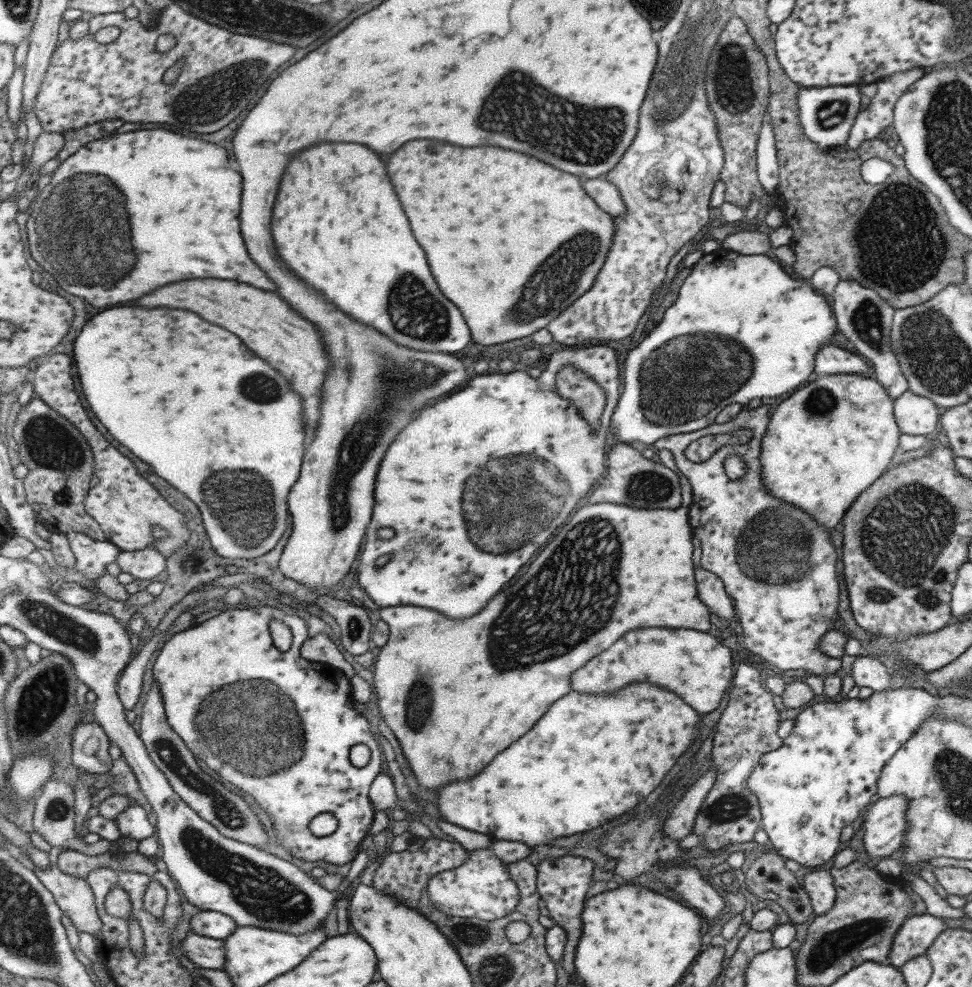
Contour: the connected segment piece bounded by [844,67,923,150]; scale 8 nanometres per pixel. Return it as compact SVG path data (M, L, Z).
M917 67L876 81L876 93L866 108L861 109L854 118L844 148L855 150L864 141L869 142L870 139L881 136L885 130L890 131L897 97L921 76L923 70Z

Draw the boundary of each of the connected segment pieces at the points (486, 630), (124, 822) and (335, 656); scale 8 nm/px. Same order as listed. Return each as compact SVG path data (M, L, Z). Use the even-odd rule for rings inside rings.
M585 504L571 516L569 524L559 528L559 532L551 538L549 546L545 546L535 556L535 560L527 566L527 570L509 588L503 588L499 594L495 594L491 598L491 604L485 604L477 616L471 616L465 620L451 620L451 618L447 620L445 615L419 606L403 605L380 608L377 614L387 624L389 635L372 665L371 683L369 684L373 686L375 696L377 696L379 715L400 744L402 755L417 784L433 792L436 788L447 785L449 782L465 781L465 778L475 776L479 770L483 770L493 760L495 754L499 754L519 736L523 736L547 712L547 708L555 703L555 700L559 700L561 696L571 691L571 674L575 670L583 667L589 658L597 656L601 650L609 648L623 632L633 630L633 628L649 628L649 626L695 628L699 632L705 632L711 626L711 622L709 622L707 608L699 604L697 592L695 592L693 564L691 564L693 548L691 548L691 534L687 526L688 519L688 507L683 505L674 509L641 510L641 508L625 508L623 504ZM411 684L413 686L419 684L421 706L417 706L417 688L411 688Z
M133 803L124 811L121 811L113 820L120 831L121 836L137 839L153 836L153 832L157 826L151 824L147 810L143 810L143 806Z
M319 633L302 645L301 656L307 661L324 663L338 669L347 679L354 676L351 664L342 656L342 651L337 647L327 633Z

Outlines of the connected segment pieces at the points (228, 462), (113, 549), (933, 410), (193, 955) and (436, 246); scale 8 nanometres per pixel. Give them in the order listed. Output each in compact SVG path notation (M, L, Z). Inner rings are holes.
M121 306L111 308L101 314L97 314L89 324L85 324L83 332L79 334L75 342L75 364L80 380L82 393L86 397L92 412L107 426L121 444L125 444L131 452L135 452L143 462L151 464L159 476L163 476L167 482L175 484L187 498L195 500L199 508L203 508L203 520L205 520L206 531L210 536L214 549L223 557L235 560L251 560L259 558L271 552L275 543L285 528L287 528L287 492L297 480L300 473L300 464L303 456L303 440L305 434L302 426L302 397L293 394L290 386L287 386L286 378L277 374L269 361L261 360L251 352L239 336L233 332L209 324L195 312L185 310L171 310L171 308L139 308L139 306Z
M68 532L66 536L76 559L76 569L85 580L97 585L98 579L107 573L107 566L116 562L122 549L110 540L95 540L81 532Z
M907 390L892 399L892 413L900 434L925 437L936 429L941 409L927 397Z
M189 931L181 941L182 952L198 967L213 970L226 968L226 941L201 936L195 931Z
M411 140L387 158L387 176L393 184L393 190L401 202L405 216L409 220L413 236L425 252L427 264L431 262L431 276L435 278L439 292L459 308L461 316L465 318L465 324L469 326L471 342L481 344L481 346L517 340L523 336L531 336L540 328L546 328L546 324L551 318L555 318L559 312L563 312L575 298L579 298L593 284L595 274L598 273L605 260L614 235L615 226L612 217L603 212L583 191L583 186L577 184L574 175L559 172L559 170L551 168L549 164L543 164L535 158L527 158L521 152L511 152L511 150L503 150L503 148L487 148L487 146L479 146L479 148L447 146L447 150L445 150L443 142L431 140L431 154L429 154L427 140ZM531 276L533 276L533 286L525 286L531 280Z

